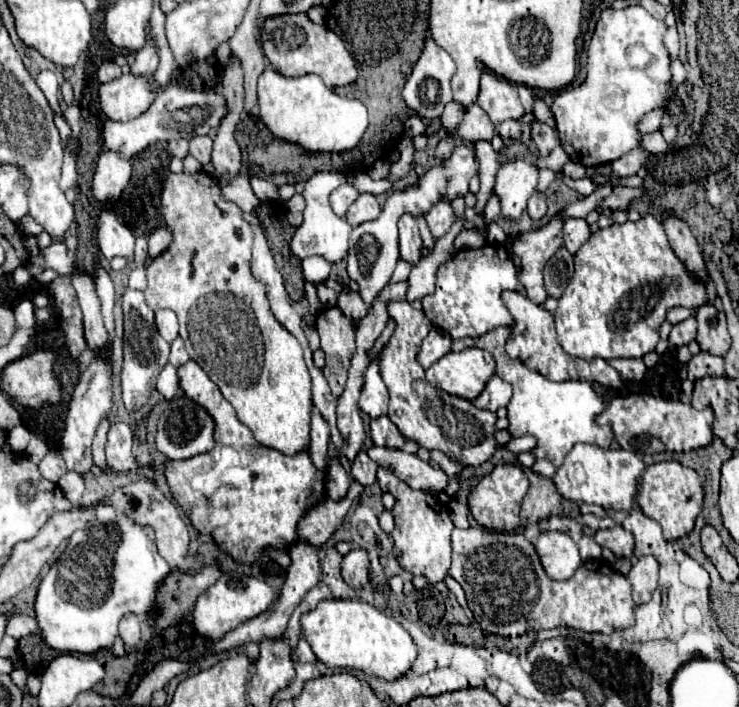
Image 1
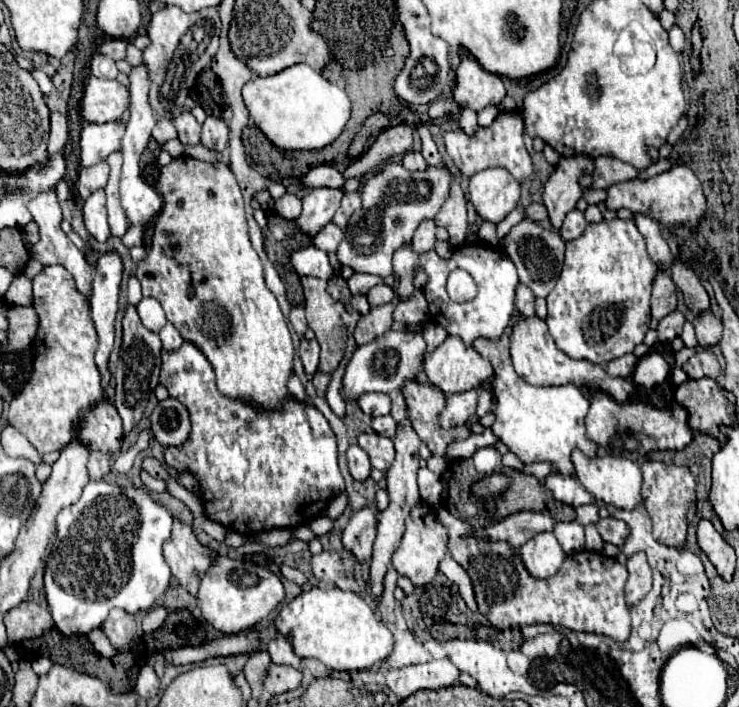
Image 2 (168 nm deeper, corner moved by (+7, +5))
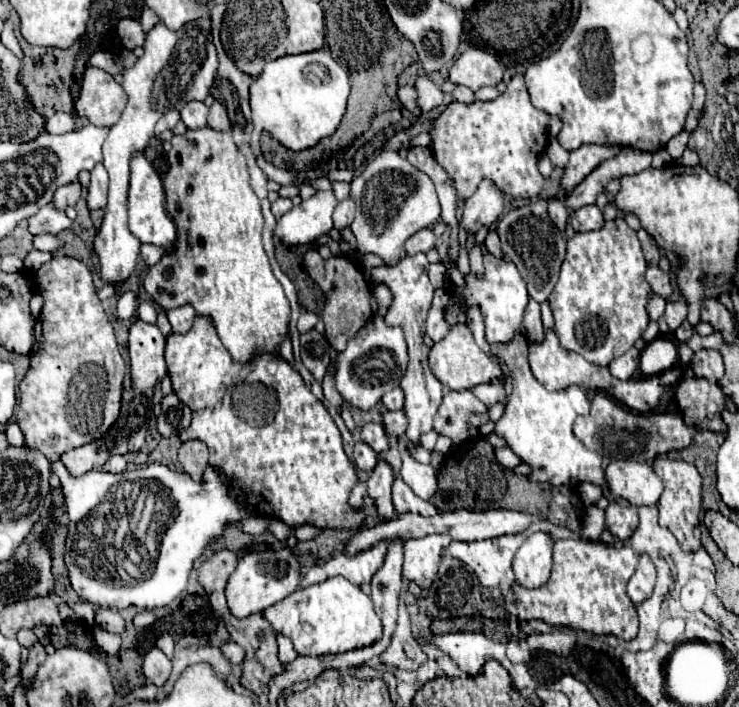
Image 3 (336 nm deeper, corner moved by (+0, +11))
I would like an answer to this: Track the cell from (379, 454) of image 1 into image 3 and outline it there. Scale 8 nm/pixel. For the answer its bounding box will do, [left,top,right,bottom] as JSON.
[361,423,389,453]

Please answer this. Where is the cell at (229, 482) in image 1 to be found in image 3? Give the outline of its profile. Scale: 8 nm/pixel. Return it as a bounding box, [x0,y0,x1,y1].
[165,315,365,529]

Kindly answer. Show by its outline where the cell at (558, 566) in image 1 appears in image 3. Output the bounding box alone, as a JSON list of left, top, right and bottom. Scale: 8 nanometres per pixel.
[513,533,553,589]

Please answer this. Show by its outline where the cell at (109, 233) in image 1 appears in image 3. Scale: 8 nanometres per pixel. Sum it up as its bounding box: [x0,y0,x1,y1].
[87,163,107,209]

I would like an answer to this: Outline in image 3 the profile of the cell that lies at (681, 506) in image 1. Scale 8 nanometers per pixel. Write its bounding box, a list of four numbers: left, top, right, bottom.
[653,457,701,551]

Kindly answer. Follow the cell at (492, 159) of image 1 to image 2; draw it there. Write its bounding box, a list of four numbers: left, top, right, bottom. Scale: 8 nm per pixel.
[458,109,478,135]

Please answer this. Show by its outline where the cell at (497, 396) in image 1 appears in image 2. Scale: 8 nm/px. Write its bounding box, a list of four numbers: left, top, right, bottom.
[440,385,492,427]

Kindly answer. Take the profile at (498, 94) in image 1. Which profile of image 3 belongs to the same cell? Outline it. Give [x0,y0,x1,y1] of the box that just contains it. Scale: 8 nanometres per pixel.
[449,47,503,91]

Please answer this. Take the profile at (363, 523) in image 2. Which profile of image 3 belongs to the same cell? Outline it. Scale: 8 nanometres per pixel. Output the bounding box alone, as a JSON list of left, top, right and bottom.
[367,457,395,519]

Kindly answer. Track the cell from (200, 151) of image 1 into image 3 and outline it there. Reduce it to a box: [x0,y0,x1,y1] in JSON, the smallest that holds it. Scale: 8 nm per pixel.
[181,101,207,129]

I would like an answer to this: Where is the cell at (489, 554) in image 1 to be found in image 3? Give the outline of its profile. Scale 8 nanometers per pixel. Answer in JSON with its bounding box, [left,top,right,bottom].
[505,539,639,639]

